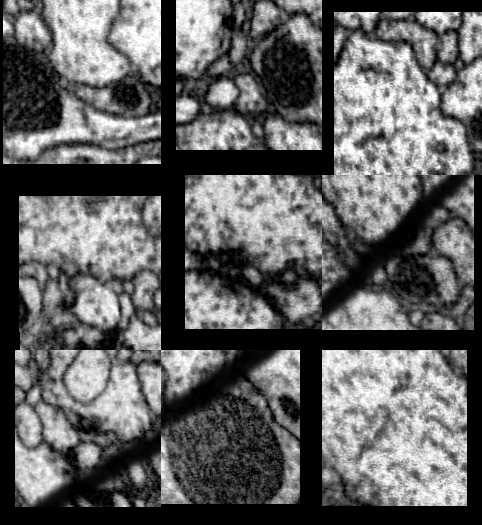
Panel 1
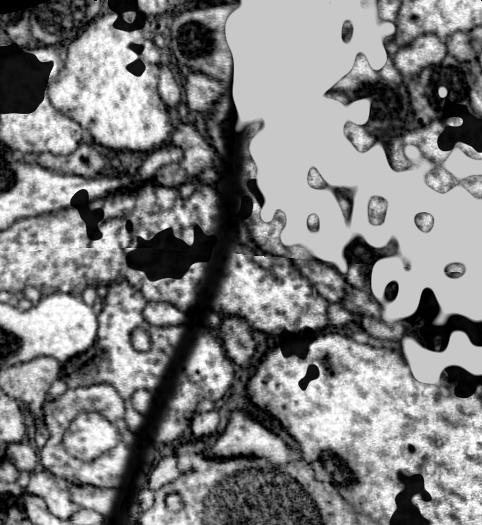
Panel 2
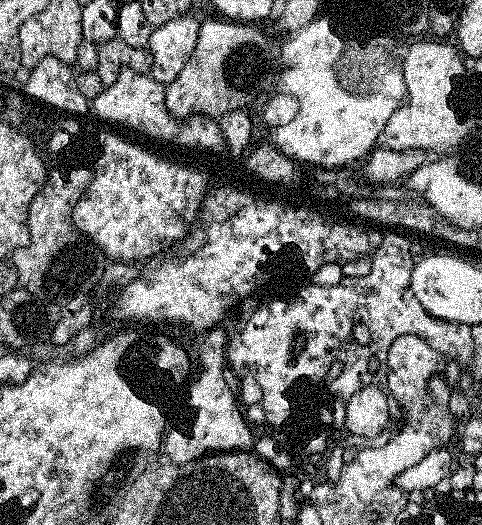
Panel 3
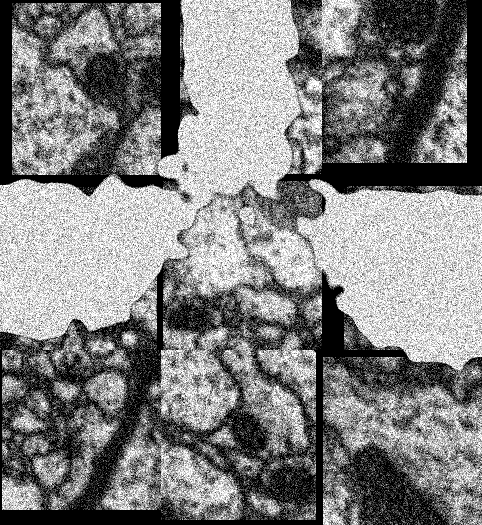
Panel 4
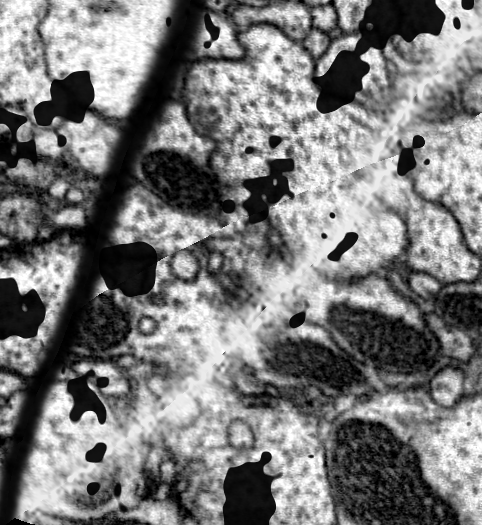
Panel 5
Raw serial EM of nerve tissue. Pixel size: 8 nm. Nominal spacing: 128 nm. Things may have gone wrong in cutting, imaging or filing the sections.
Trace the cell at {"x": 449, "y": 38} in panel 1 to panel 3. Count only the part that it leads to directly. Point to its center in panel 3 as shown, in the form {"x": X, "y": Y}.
{"x": 87, "y": 52}

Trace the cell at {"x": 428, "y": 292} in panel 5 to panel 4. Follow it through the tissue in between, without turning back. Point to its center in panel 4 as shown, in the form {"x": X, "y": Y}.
{"x": 251, "y": 468}

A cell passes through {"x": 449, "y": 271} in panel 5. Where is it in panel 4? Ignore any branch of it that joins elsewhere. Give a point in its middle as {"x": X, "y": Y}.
{"x": 270, "y": 422}

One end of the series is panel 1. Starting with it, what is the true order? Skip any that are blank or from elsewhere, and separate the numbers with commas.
1, 2, 3, 4, 5

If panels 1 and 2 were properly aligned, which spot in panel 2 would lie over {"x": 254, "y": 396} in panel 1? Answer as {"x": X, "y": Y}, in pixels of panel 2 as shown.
{"x": 289, "y": 461}

